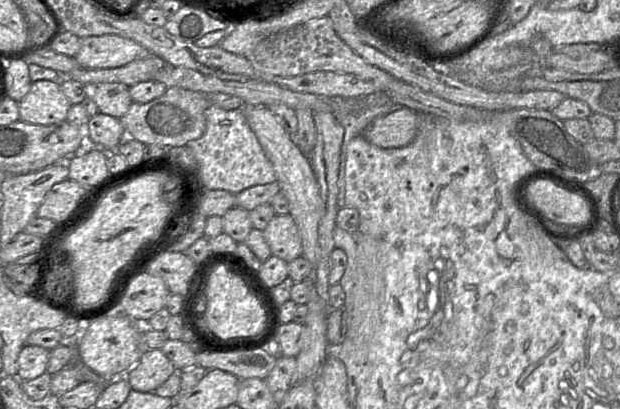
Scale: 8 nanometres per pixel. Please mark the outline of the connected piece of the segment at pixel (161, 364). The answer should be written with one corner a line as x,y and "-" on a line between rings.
153,349
142,351
136,364
122,377
125,377
132,390
143,393
154,393
175,371
176,367
171,360
160,349

